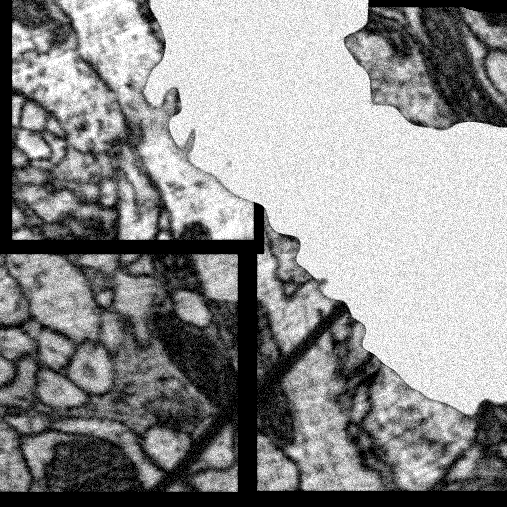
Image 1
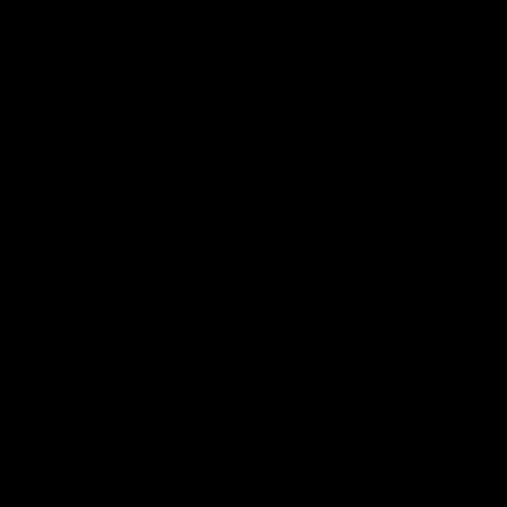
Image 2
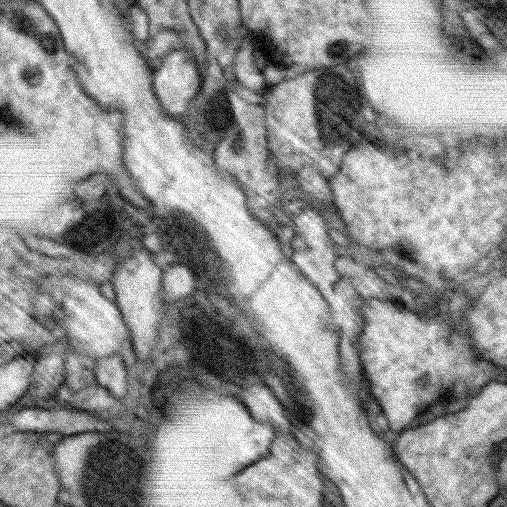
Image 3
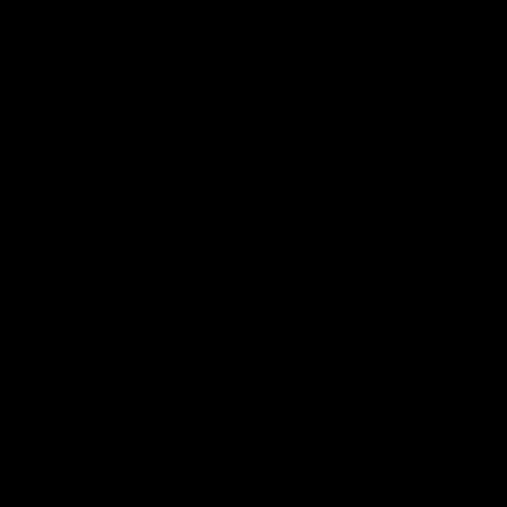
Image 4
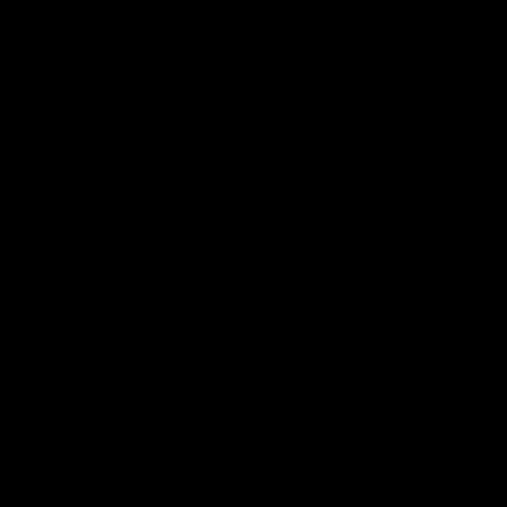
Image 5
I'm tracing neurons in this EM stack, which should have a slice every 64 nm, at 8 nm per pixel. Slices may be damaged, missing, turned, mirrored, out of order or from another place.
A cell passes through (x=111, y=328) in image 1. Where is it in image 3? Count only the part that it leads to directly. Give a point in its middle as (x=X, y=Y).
(x=128, y=351)

